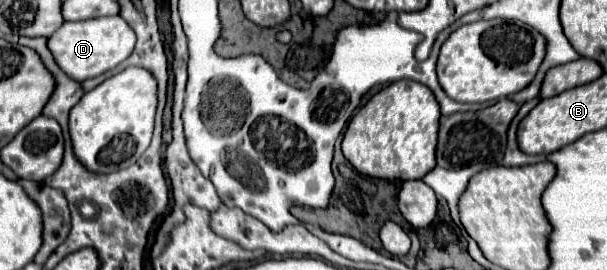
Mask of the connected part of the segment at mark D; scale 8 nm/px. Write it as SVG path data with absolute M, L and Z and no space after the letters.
M106 16L106 18L92 18L82 22L64 22L58 32L54 32L48 40L48 48L52 50L58 66L74 80L84 82L88 78L100 76L106 70L112 70L120 62L124 62L136 44L134 30L122 16Z

